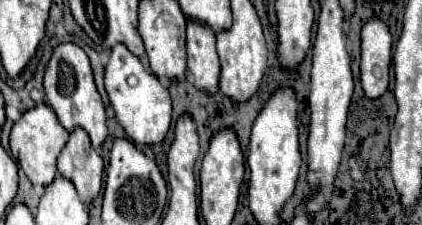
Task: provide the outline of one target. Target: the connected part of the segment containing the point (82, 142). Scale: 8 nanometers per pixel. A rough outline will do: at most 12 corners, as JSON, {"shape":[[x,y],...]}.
{"shape":[[82,128],[58,156],[58,172],[86,204],[100,192],[104,162]]}

